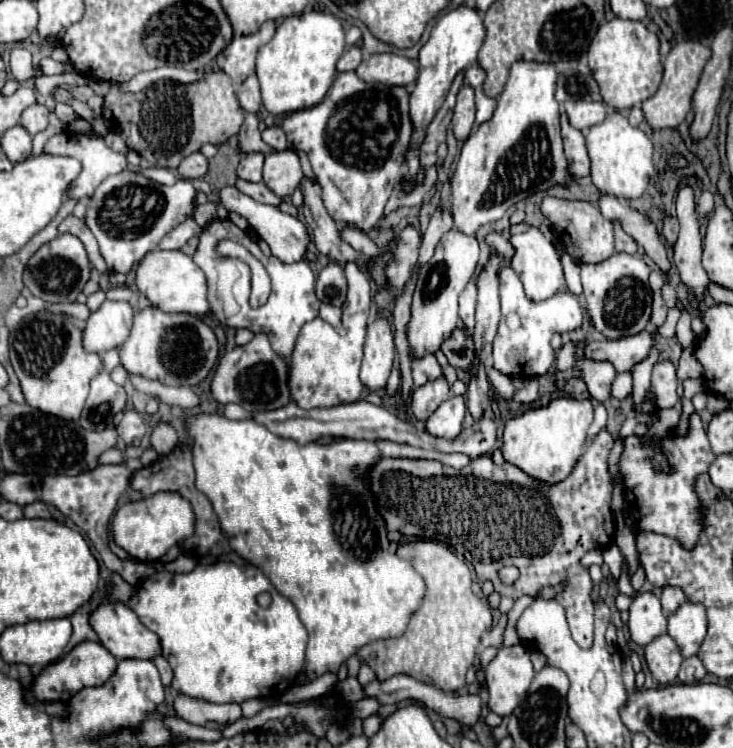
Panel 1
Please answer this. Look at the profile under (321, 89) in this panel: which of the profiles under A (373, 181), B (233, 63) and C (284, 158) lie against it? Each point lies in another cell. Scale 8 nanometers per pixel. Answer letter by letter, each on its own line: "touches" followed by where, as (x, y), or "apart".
A: touches (317, 103)
B: touches (262, 46)
C: apart

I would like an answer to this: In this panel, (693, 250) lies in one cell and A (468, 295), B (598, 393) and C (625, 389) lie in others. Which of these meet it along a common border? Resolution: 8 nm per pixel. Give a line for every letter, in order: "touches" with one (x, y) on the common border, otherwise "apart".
A: apart
B: apart
C: apart

